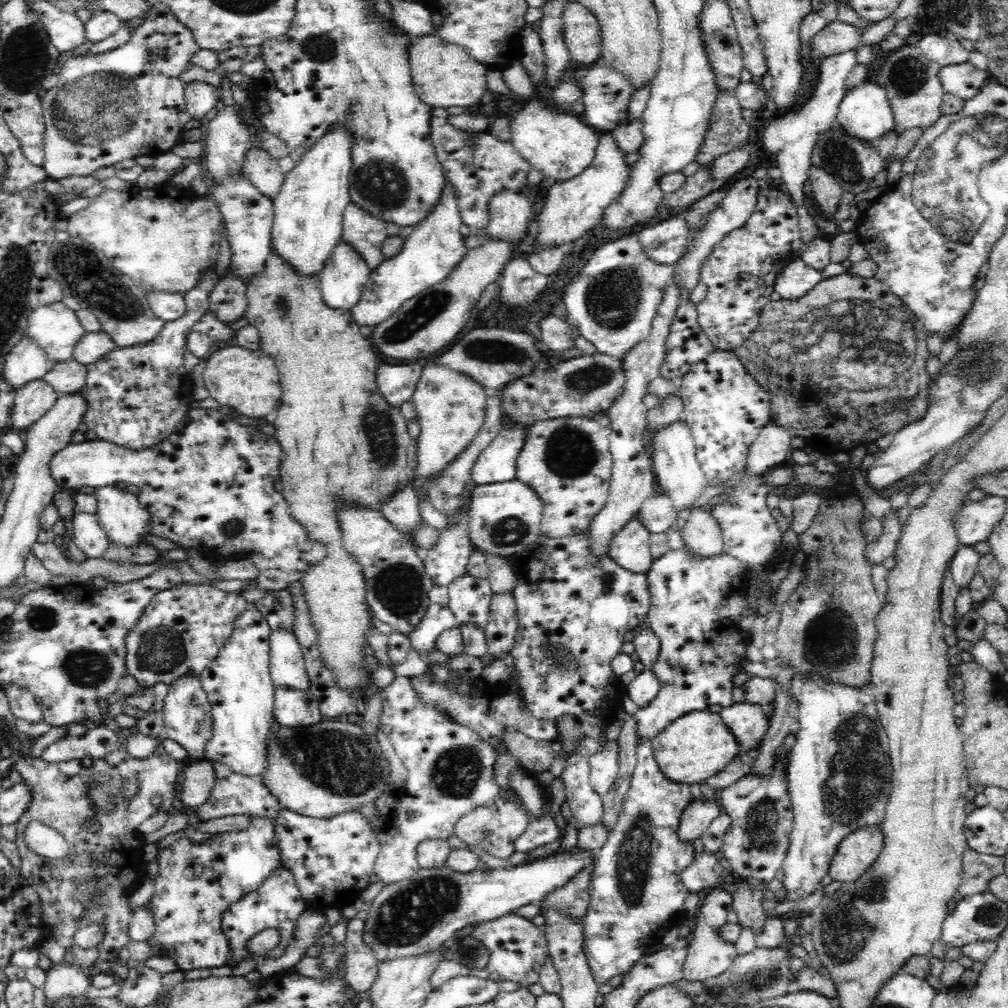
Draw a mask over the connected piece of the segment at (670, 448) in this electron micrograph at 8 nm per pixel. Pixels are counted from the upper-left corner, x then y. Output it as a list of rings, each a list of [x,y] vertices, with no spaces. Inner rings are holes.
[[[681,418],[668,426],[662,426],[660,430],[654,430],[654,434],[650,437],[652,437],[650,443],[652,443],[653,472],[657,475],[659,484],[667,492],[675,508],[686,515],[696,506],[696,499],[702,496],[709,484],[697,459],[696,445],[691,430],[686,421]]]

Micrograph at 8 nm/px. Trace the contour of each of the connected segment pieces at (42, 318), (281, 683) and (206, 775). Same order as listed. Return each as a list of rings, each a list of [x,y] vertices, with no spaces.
[[[63,300],[32,310],[26,336],[47,355],[50,368],[73,358],[74,348],[86,335],[76,311]]]
[[[287,630],[269,634],[270,674],[274,687],[308,692],[310,680],[297,636]]]
[[[202,759],[182,770],[178,807],[188,809],[189,813],[194,813],[196,808],[208,800],[212,787],[218,779],[214,774],[214,765],[212,764],[212,761]]]

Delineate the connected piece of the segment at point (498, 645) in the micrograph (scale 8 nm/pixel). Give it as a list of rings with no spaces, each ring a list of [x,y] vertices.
[[[495,592],[492,595],[488,624],[485,626],[487,649],[494,659],[508,652],[514,644],[514,637],[519,627],[518,609],[514,593]]]

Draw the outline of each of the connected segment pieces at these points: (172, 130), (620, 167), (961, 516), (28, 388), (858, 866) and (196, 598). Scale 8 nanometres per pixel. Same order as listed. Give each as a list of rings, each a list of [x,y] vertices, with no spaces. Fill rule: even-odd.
[[[157,3],[151,6],[142,24],[133,29],[128,42],[106,54],[79,55],[57,69],[58,84],[42,96],[44,131],[43,169],[50,179],[68,176],[90,176],[98,168],[114,166],[133,156],[164,154],[181,141],[184,126],[191,120],[186,108],[185,82],[180,75],[188,63],[201,54],[192,31],[182,25],[170,7]]]
[[[612,132],[601,133],[596,154],[588,168],[578,176],[555,182],[546,194],[544,210],[538,216],[534,228],[534,236],[530,242],[539,248],[558,248],[558,246],[572,246],[586,232],[600,224],[606,208],[620,197],[632,166],[626,163],[626,153],[618,147]]]
[[[986,495],[980,501],[968,501],[954,516],[954,529],[960,545],[973,545],[988,540],[1006,510],[1004,497]]]
[[[44,379],[24,383],[15,394],[8,431],[23,434],[58,400],[59,392]]]
[[[882,826],[857,829],[838,844],[828,875],[832,881],[854,882],[872,866],[883,848]]]
[[[210,583],[182,584],[164,589],[155,594],[148,603],[138,622],[126,637],[126,671],[132,675],[142,688],[154,687],[158,682],[170,684],[184,676],[200,677],[208,664],[216,658],[224,642],[232,636],[232,626],[236,618],[249,606],[240,593],[224,592]]]

